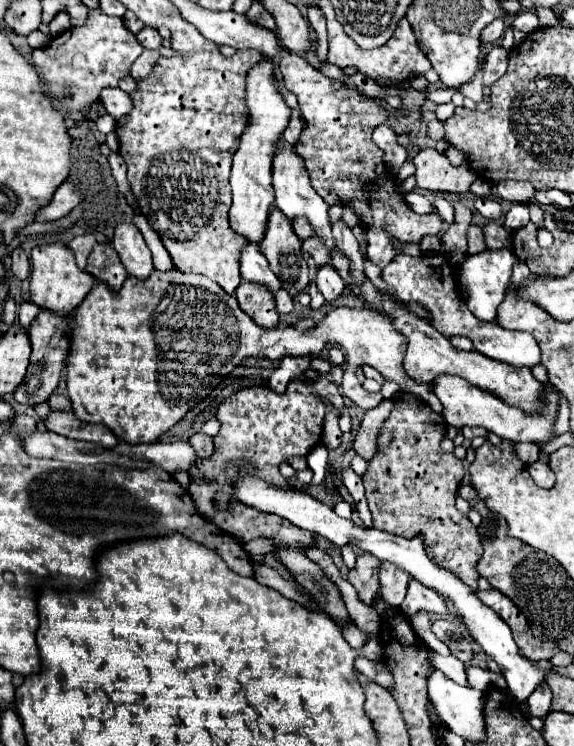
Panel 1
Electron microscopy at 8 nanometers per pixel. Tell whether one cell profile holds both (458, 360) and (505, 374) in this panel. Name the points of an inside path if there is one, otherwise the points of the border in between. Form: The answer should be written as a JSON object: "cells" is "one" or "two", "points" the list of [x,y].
{"cells":"one","points":[[481,372]]}

